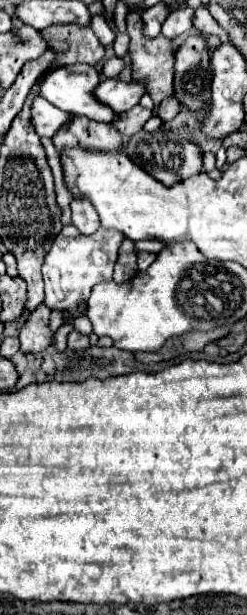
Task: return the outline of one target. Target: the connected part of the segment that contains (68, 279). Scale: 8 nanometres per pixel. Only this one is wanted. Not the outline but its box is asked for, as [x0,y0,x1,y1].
[42,225,124,315]

